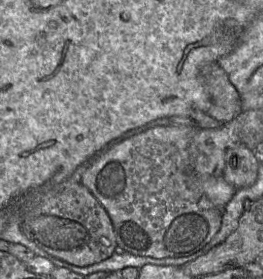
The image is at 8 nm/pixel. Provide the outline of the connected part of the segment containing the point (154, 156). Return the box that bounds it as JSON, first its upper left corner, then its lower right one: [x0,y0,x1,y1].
[81,126,225,258]

